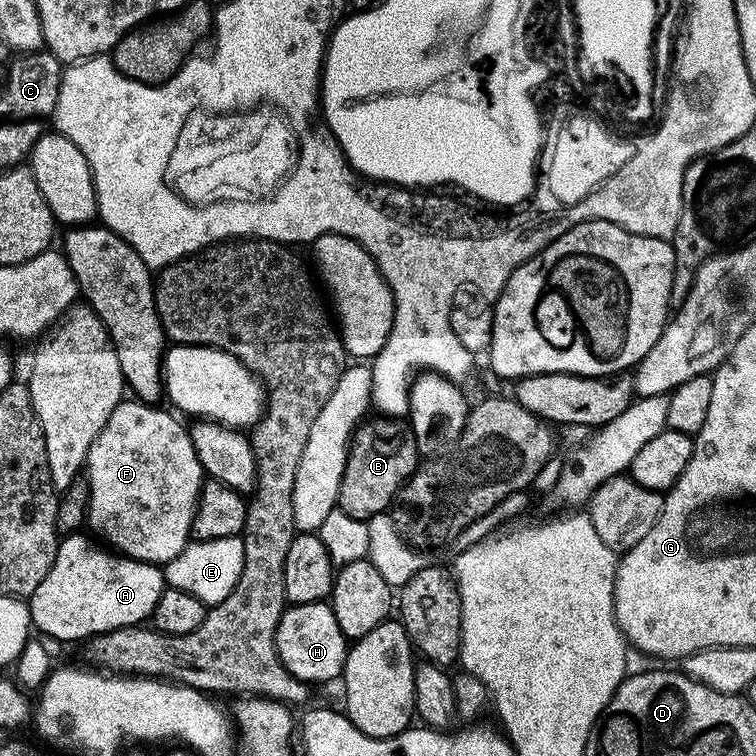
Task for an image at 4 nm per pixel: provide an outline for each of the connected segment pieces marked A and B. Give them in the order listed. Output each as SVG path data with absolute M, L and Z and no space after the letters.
M68 536L65 540L63 537L57 543L54 566L50 566L50 574L42 578L38 590L34 590L34 594L27 601L35 631L45 632L56 640L84 642L99 636L101 632L143 625L151 617L154 606L158 606L158 598L166 587L163 571L154 563L134 560L112 550L106 551L108 552L96 548L95 542L84 536Z
M396 418L365 419L352 433L348 445L346 470L342 474L342 486L336 503L354 519L369 521L379 512L387 513L404 483L412 477L417 464L421 463L416 441L411 438L399 440L401 421Z

